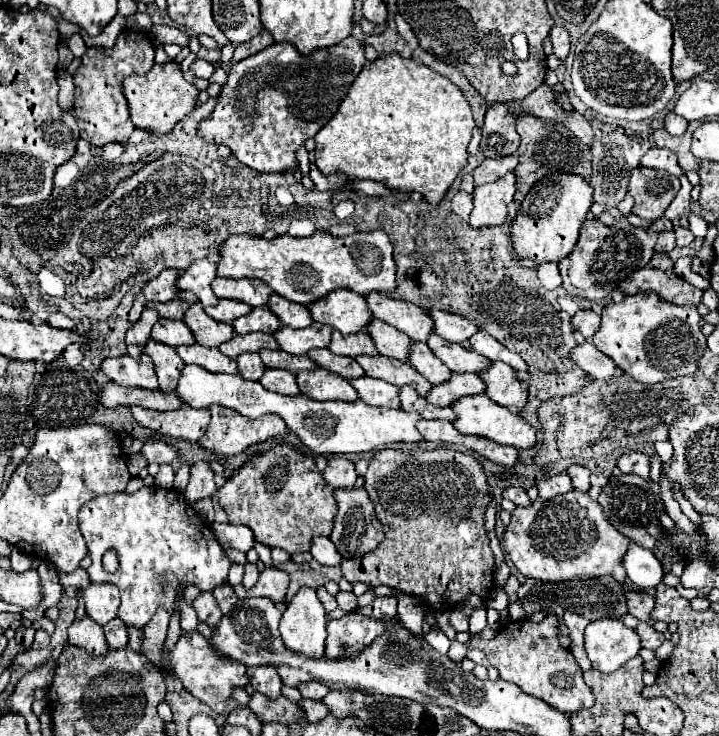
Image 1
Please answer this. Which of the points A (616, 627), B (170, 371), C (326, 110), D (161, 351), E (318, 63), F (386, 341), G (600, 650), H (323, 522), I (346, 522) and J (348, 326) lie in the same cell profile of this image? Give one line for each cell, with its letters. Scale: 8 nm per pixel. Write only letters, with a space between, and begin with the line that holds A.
A G
B D
C E
F
H
I
J

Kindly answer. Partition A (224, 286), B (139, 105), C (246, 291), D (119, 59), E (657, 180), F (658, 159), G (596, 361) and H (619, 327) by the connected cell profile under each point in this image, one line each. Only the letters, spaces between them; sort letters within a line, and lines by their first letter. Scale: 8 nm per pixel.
A C
B
D
E
F
G
H

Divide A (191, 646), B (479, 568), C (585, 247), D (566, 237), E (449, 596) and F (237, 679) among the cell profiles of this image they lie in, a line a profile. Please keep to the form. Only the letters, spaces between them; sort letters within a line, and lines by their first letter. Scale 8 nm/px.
A F
B E
C
D

